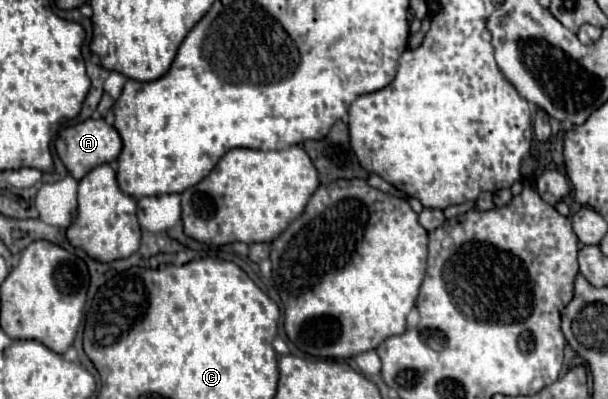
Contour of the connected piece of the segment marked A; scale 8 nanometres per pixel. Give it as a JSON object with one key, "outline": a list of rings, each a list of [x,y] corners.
{"outline":[[[88,118],[84,122],[68,126],[68,128],[60,130],[60,134],[56,138],[56,152],[58,152],[60,160],[64,162],[64,166],[68,168],[68,172],[76,180],[86,176],[94,166],[108,164],[108,162],[116,160],[120,150],[122,150],[122,138],[116,132],[116,128],[110,126],[104,118]]]}

